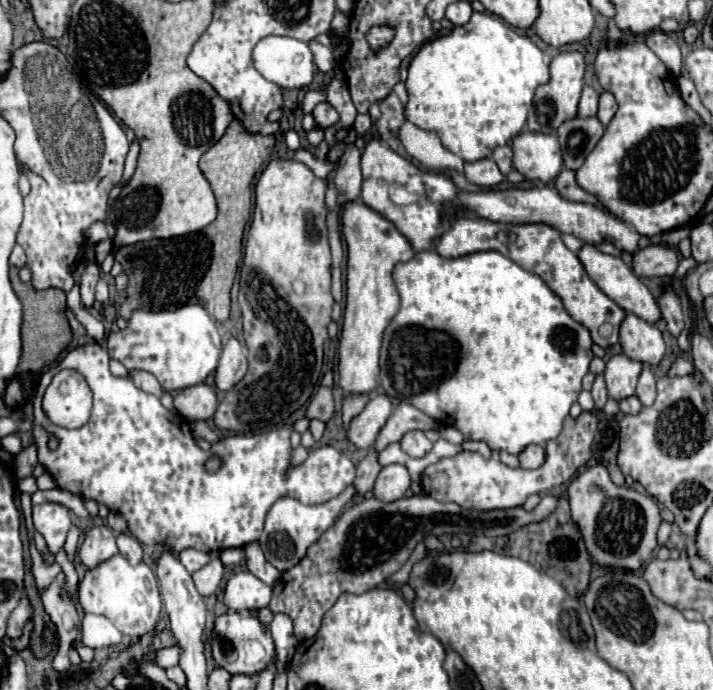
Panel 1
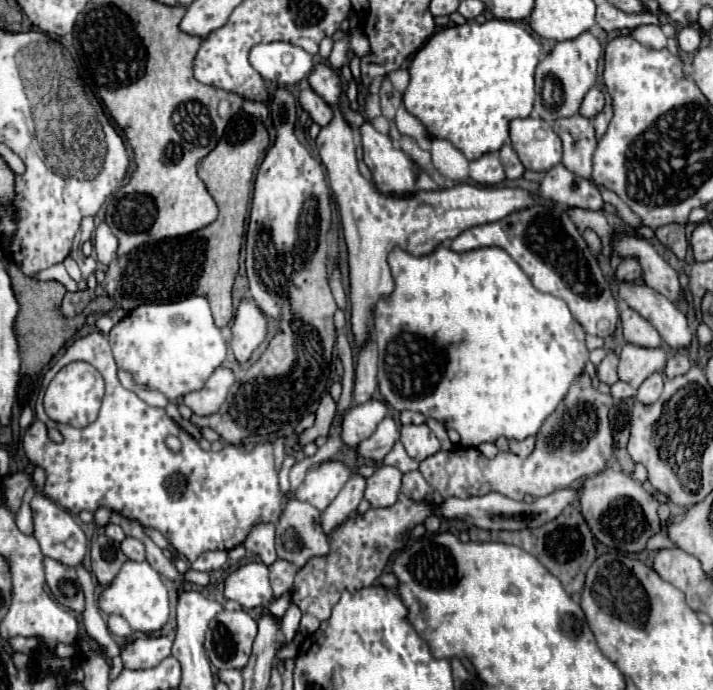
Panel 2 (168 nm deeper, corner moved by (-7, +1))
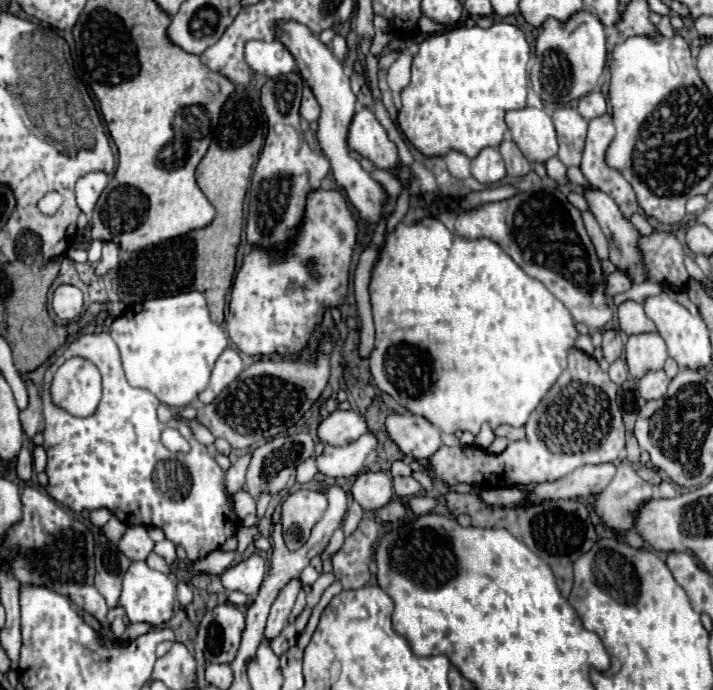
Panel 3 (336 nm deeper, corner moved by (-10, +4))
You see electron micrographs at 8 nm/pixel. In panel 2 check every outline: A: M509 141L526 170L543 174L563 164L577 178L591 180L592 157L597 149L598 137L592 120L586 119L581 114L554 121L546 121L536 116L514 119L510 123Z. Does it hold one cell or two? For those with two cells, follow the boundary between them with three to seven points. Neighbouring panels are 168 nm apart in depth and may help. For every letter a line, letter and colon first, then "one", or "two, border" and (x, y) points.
A: two, border (551, 121), (552, 129), (561, 141), (561, 163)

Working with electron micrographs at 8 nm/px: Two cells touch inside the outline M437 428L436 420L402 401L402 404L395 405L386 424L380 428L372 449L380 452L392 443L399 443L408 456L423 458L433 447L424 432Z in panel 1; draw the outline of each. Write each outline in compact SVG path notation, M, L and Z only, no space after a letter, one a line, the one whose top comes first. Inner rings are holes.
M402 401L402 404L395 405L395 409L393 409L386 424L380 428L380 433L378 433L372 449L375 452L385 450L388 445L399 443L402 436L405 436L406 432L410 432L410 430L429 431L437 428L436 420L418 408L414 408L411 404Z
M410 430L402 436L399 446L412 458L423 458L432 450L433 442L429 440L423 430Z

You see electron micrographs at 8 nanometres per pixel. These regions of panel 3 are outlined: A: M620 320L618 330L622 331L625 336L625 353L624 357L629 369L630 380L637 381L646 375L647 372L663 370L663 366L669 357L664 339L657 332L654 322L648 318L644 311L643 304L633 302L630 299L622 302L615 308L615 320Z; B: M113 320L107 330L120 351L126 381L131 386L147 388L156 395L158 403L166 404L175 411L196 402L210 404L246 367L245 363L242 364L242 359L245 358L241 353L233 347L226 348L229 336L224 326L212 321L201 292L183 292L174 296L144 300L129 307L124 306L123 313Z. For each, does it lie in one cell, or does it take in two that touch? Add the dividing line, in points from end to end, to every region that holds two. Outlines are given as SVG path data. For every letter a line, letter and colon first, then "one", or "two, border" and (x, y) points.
A: two, border (656, 331), (633, 333), (625, 336)
B: two, border (225, 347), (215, 360), (208, 383), (196, 397), (197, 401)

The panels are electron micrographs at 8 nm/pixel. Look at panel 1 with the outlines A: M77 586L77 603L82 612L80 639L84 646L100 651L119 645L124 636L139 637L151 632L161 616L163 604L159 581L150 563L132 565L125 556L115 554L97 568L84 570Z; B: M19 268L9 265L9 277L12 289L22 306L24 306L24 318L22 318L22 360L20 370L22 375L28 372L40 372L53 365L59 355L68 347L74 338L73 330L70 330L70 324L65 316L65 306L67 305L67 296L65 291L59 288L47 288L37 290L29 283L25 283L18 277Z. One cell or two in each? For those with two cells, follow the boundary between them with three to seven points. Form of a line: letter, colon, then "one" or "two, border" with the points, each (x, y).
A: two, border (82, 614), (91, 612), (103, 615), (123, 636)
B: one

